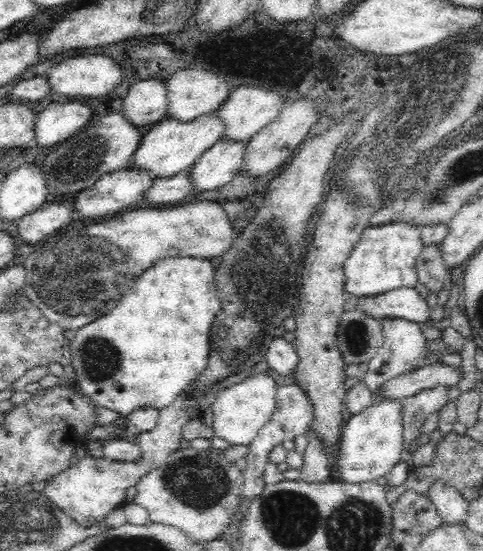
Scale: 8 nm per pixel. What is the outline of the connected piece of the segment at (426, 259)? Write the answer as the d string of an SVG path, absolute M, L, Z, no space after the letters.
M440 245L424 246L416 259L416 268L419 283L426 286L431 292L438 294L444 286L447 270L441 260Z

